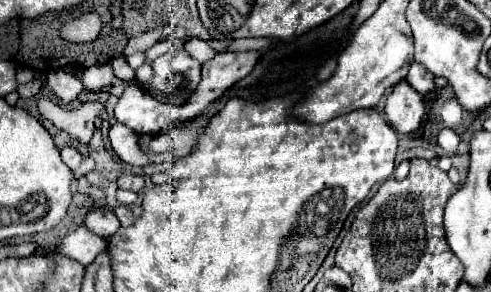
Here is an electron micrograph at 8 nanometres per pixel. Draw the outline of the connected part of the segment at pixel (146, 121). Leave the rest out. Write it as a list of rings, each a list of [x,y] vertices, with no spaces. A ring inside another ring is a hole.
[[[128,86],[116,104],[114,116],[120,124],[132,128],[136,134],[156,134],[172,126],[174,120],[170,118],[170,112],[176,108],[178,106],[158,102],[140,86]]]

